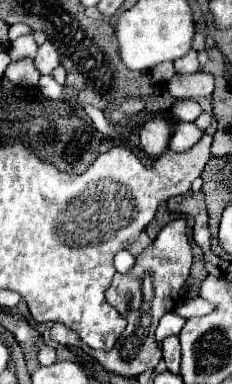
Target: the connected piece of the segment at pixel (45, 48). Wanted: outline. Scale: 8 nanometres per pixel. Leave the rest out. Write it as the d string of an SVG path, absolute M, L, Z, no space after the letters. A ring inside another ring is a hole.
M47 40L45 44L39 46L37 50L37 56L35 56L35 66L41 74L51 74L53 68L57 68L61 62L59 62L59 54L57 54L57 48Z

